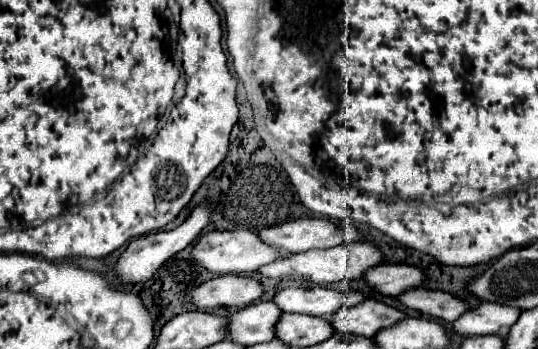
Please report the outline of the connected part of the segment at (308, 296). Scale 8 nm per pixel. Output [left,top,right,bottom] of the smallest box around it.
[273,286,365,316]

